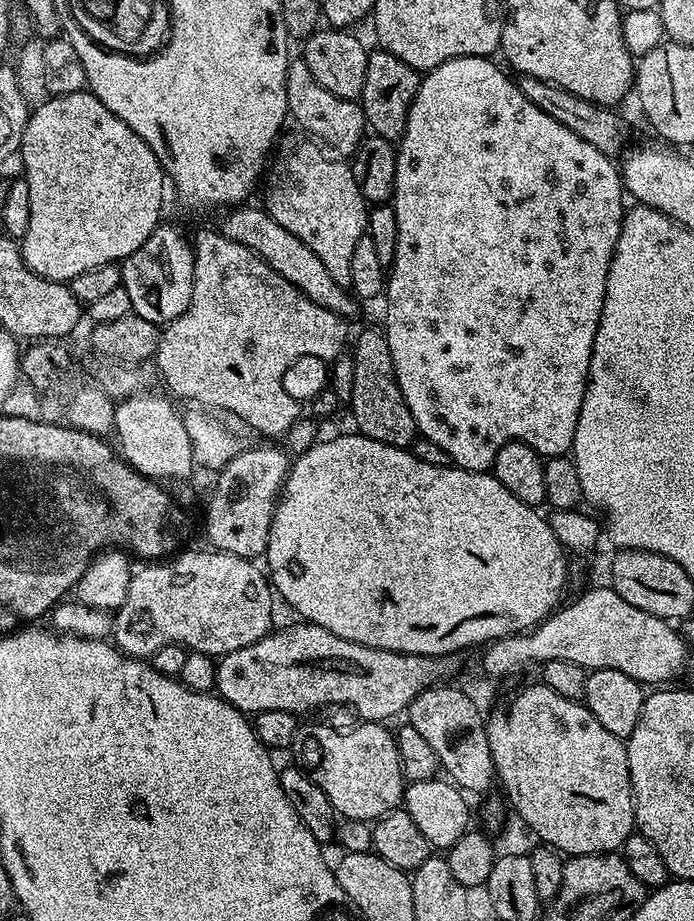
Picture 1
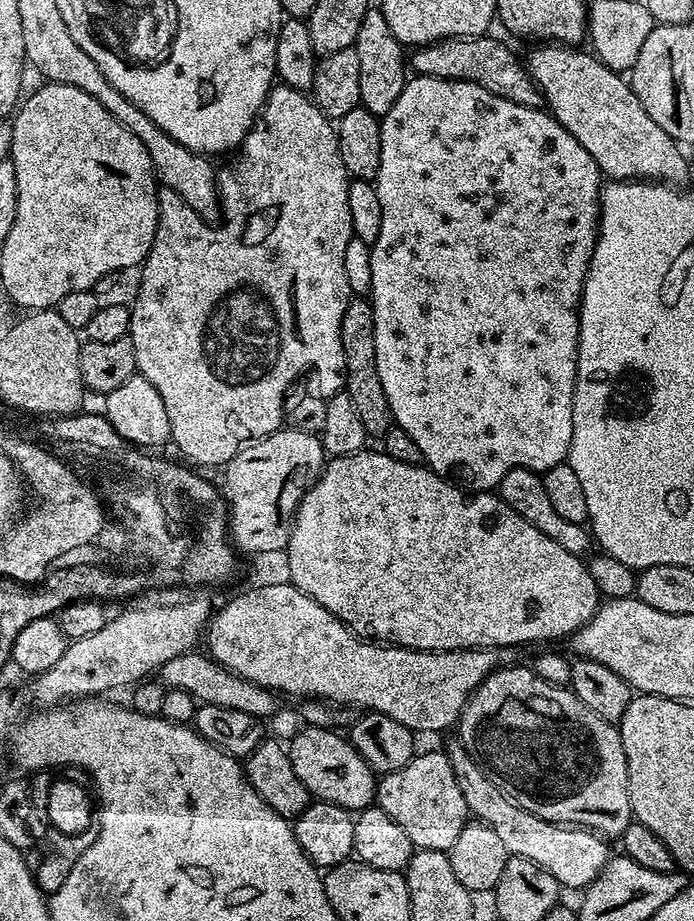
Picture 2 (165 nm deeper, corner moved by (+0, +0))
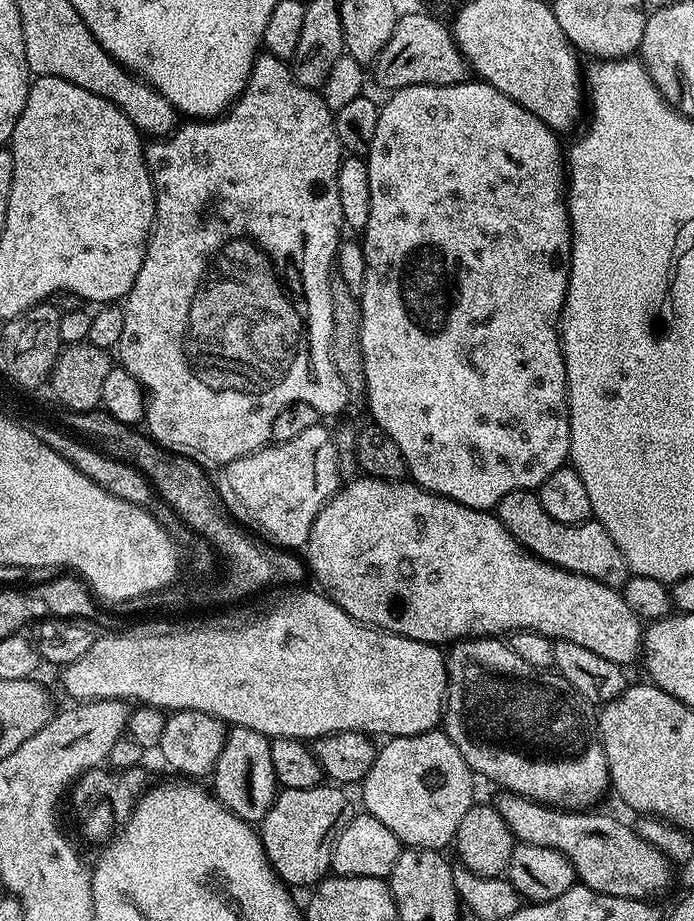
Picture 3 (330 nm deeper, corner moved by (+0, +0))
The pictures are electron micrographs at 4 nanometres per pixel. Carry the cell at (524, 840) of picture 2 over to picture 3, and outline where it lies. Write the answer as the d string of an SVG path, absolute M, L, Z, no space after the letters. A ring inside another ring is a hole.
M500 795L504 796L494 800L494 807L510 826L513 837L521 844L546 846L566 854L579 883L590 890L631 900L648 900L667 890L671 864L661 852L638 838L631 823L623 824L618 817L597 810L565 810L538 804L527 796Z

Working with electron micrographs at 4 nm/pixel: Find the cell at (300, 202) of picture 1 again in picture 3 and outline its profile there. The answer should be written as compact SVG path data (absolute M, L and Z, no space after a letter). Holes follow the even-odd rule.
M267 54L257 56L252 67L252 73L242 90L242 94L224 115L215 118L192 118L184 123L181 123L170 136L149 139L144 149L144 160L148 163L148 172L152 175L152 189L156 191L156 223L153 224L152 234L148 237L148 249L144 255L142 270L138 270L138 278L134 278L134 286L122 301L124 321L122 322L122 338L118 345L118 364L119 367L126 369L144 387L146 393L146 425L148 424L146 432L156 444L169 450L171 453L181 453L204 466L209 466L208 464L223 466L234 462L234 458L242 458L246 454L257 452L260 448L265 447L272 440L272 423L274 418L278 418L278 414L282 414L282 410L286 410L286 406L297 404L298 402L306 402L307 404L312 404L314 410L318 410L321 417L324 418L336 416L344 407L349 407L348 391L332 361L332 299L330 298L330 282L334 275L336 247L340 245L342 239L340 228L343 229L345 227L345 222L342 218L342 202L338 202L338 170L342 159L342 149L340 147L340 139L336 133L335 115L326 106L323 95L311 88L303 88L292 77L291 67L285 61L278 59L277 56Z

